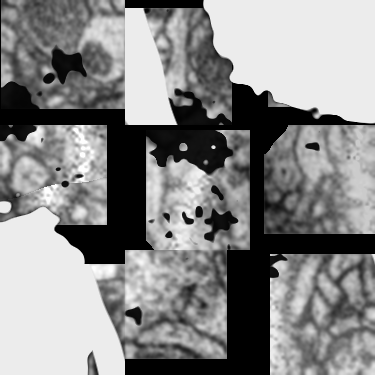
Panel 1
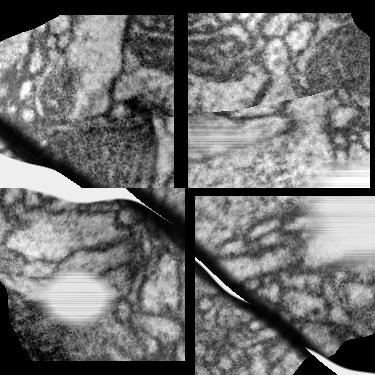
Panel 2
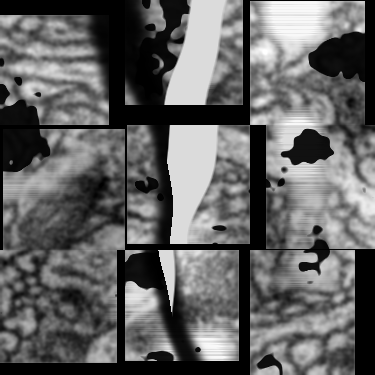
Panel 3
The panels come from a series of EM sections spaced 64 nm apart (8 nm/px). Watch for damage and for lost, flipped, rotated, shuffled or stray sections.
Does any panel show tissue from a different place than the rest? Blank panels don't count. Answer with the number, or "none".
none

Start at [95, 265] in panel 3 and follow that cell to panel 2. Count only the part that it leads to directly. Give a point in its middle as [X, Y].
[212, 78]

